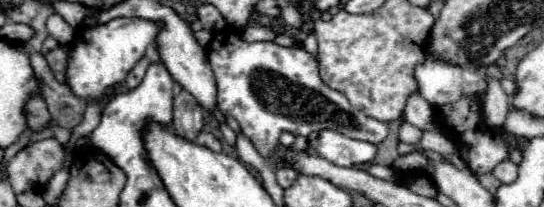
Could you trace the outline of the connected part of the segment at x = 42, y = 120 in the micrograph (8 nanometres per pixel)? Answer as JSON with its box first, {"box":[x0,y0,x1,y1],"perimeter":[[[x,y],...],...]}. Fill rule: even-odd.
{"box":[24,95,50,131],"perimeter":[[[32,95],[32,97],[28,99],[24,113],[26,113],[28,125],[30,125],[34,131],[46,127],[48,121],[50,121],[50,113],[48,113],[46,103],[44,103],[44,99],[42,99],[40,95]]]}

